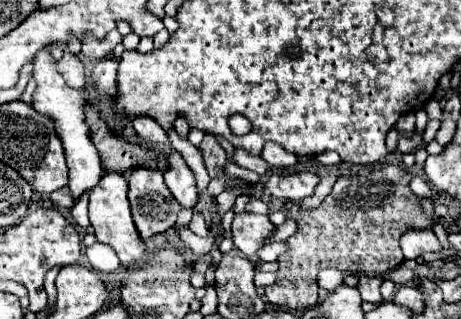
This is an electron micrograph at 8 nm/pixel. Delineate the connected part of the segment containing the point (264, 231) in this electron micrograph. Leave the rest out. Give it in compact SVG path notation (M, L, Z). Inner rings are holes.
M237 214L233 218L233 244L239 248L247 258L253 258L257 250L271 240L275 234L275 224L269 216L263 214Z

